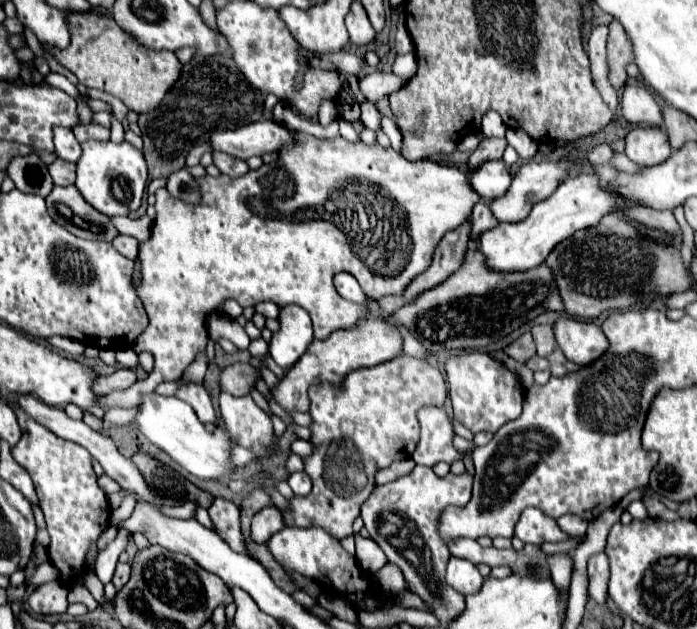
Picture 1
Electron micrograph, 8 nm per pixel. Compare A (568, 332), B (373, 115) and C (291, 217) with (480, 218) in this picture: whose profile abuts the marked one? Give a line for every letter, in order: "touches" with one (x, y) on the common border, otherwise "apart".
A: apart
B: apart
C: touches (472, 207)

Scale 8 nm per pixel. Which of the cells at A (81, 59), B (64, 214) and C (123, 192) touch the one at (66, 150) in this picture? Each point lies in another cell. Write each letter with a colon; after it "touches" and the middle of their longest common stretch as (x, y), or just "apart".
A: apart
B: apart
C: touches (81, 152)

